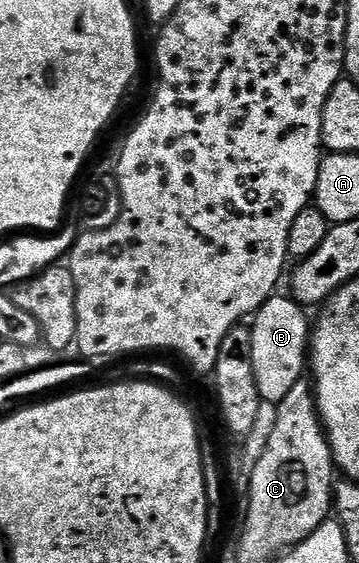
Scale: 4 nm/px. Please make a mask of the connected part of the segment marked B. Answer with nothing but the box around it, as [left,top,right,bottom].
[251,295,311,402]

